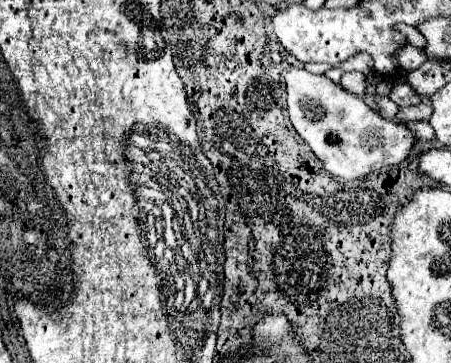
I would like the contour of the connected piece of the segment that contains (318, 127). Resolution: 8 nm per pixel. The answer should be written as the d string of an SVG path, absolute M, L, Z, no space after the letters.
M295 66L287 72L285 84L293 128L311 146L313 154L317 152L325 170L333 172L333 176L349 180L369 178L369 174L393 170L393 166L399 166L409 156L415 142L415 134L409 128L379 116L359 96L343 90L327 76L317 76Z

